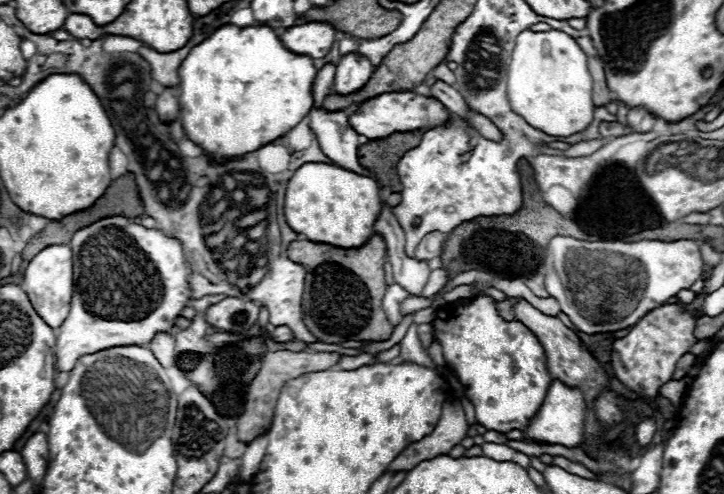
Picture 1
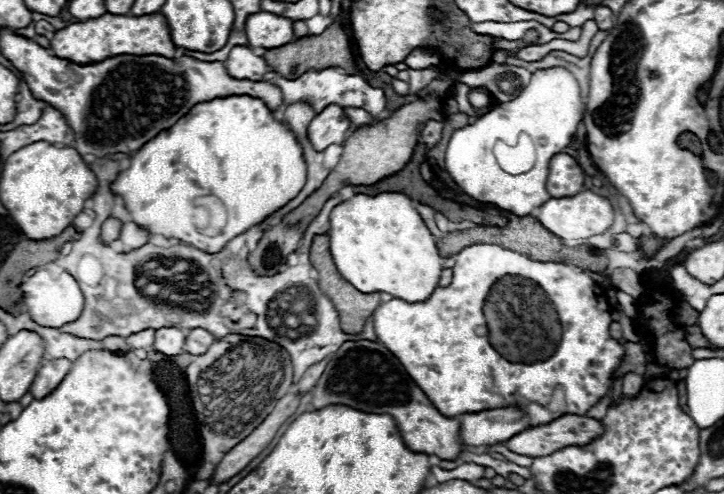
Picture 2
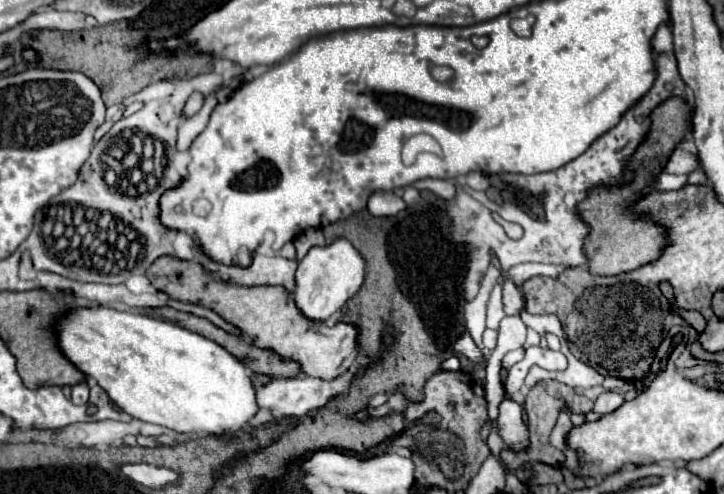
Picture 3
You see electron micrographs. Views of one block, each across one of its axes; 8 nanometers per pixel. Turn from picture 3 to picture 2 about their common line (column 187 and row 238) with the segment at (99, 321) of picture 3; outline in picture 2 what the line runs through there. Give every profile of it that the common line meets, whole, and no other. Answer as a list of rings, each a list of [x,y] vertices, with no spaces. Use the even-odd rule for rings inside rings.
[[[354,194],[330,212],[328,234],[336,270],[346,282],[364,294],[388,292],[406,302],[420,302],[426,300],[438,284],[442,258],[434,236],[406,194]]]

